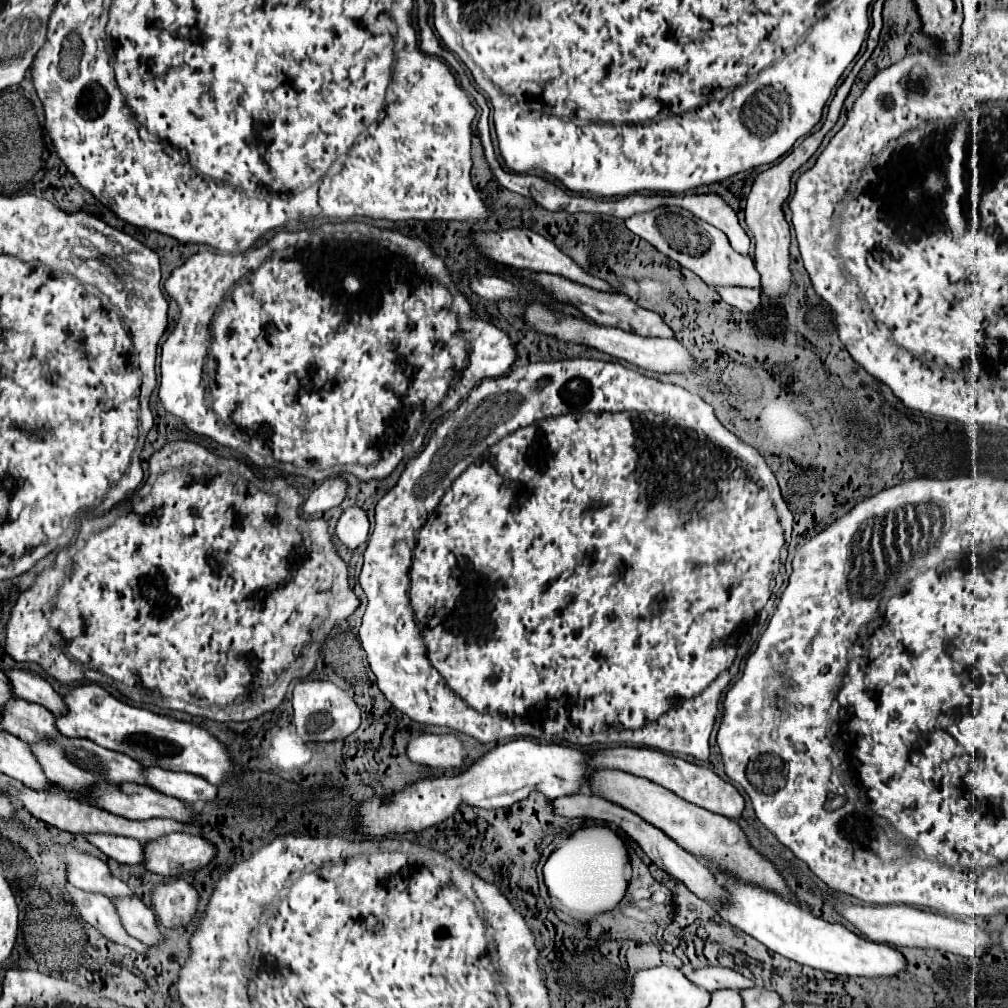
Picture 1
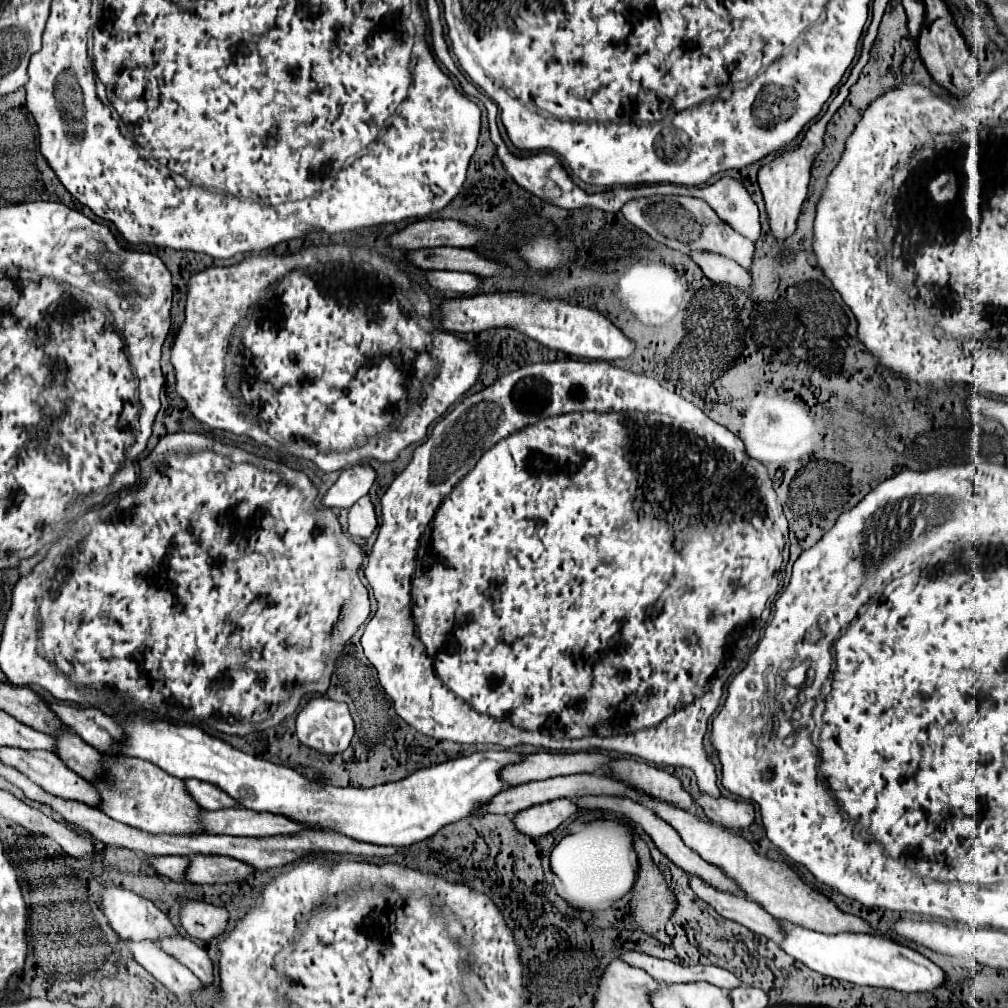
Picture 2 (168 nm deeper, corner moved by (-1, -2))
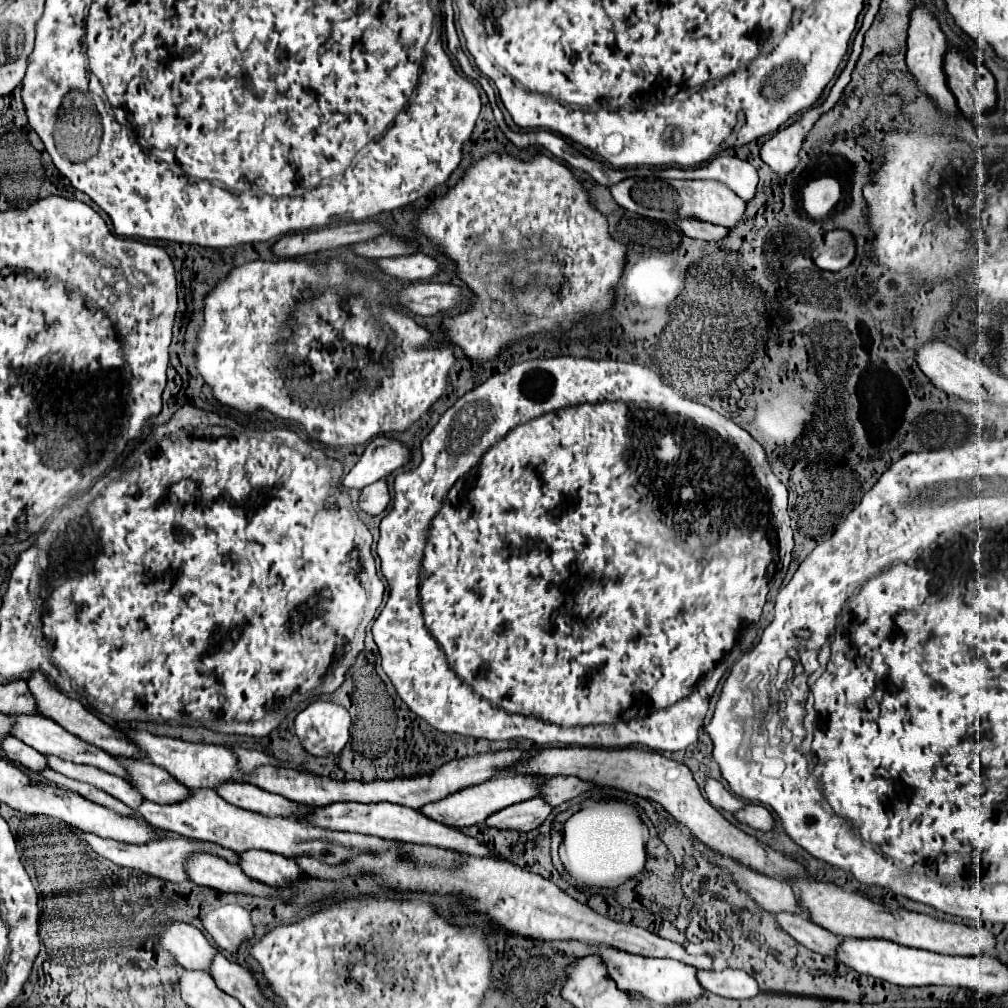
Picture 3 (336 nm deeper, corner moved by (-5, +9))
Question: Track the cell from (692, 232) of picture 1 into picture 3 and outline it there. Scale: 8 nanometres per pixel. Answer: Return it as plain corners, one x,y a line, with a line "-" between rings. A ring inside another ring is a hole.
632,177
632,179
624,179
624,183
616,183
610,191
620,207
658,221
692,217
704,223
714,223
734,229
746,215
746,203
738,199
738,195
734,195
734,191
730,191
724,183
718,181
674,181
674,179

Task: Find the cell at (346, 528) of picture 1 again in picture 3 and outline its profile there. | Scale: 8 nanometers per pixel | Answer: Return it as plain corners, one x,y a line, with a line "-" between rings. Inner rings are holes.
376,481
368,487
362,489
360,499
358,499
358,507
366,513
366,515
380,515
390,503
390,493
388,493
388,485
386,481

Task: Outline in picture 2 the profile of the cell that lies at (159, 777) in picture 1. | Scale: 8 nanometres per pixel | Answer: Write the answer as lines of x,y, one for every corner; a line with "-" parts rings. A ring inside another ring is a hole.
186,780
186,788
204,810
222,810
238,806
224,790
218,790
218,786
214,784
202,780

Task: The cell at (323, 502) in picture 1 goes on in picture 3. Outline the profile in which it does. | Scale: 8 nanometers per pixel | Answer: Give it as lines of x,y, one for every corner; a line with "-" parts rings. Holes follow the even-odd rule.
376,437
374,441
370,441
370,445
366,445
358,463
342,479
342,487
362,491
366,485
400,469
408,461
408,457
410,453
402,443
388,437

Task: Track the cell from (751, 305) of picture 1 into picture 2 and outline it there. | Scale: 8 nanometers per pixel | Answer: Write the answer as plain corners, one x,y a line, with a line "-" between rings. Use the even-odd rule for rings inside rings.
698,250
698,254
690,254
690,258
704,270
704,274
712,282
730,284
730,286
748,290
750,274
746,270
742,270
742,266
738,266
736,262
730,262
730,258
708,252
708,250

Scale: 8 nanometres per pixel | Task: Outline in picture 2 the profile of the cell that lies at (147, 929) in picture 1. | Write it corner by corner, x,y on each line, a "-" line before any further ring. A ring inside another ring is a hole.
186,936
164,938
160,942
160,948
166,954
174,956
184,966
188,966
202,980
204,986
212,986
214,984
214,964
212,964
210,956
206,954
204,948
196,946
190,938
186,938

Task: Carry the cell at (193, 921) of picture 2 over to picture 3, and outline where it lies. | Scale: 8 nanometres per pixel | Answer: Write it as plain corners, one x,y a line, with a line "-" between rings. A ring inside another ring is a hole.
224,905
202,917
202,927
212,935
220,949
236,953
240,943
254,935
250,915
240,905

